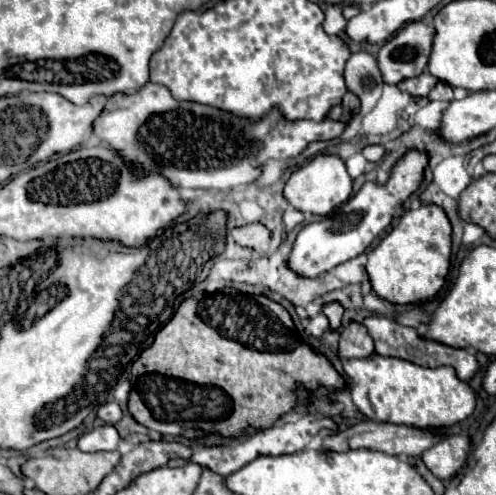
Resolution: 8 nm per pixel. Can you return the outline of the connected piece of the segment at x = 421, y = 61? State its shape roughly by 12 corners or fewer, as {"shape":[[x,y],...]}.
{"shape":[[411,21],[377,53],[383,81],[419,77],[433,27]]}

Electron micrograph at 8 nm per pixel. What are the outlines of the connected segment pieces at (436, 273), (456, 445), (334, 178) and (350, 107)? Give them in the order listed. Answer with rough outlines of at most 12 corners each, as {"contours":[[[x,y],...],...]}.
{"contours":[[[409,209],[367,255],[373,291],[399,305],[445,283],[451,223]],[[451,435],[421,455],[427,469],[449,479],[467,463],[471,441]],[[317,155],[285,183],[303,213],[327,215],[351,195],[337,155]],[[351,92],[342,99],[343,115],[339,121],[347,125],[359,113],[360,102]]]}

